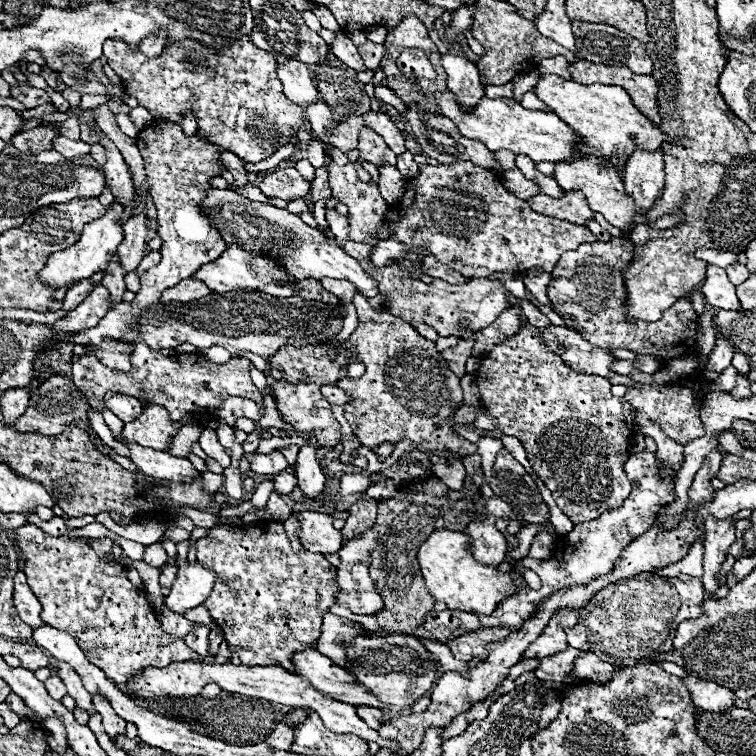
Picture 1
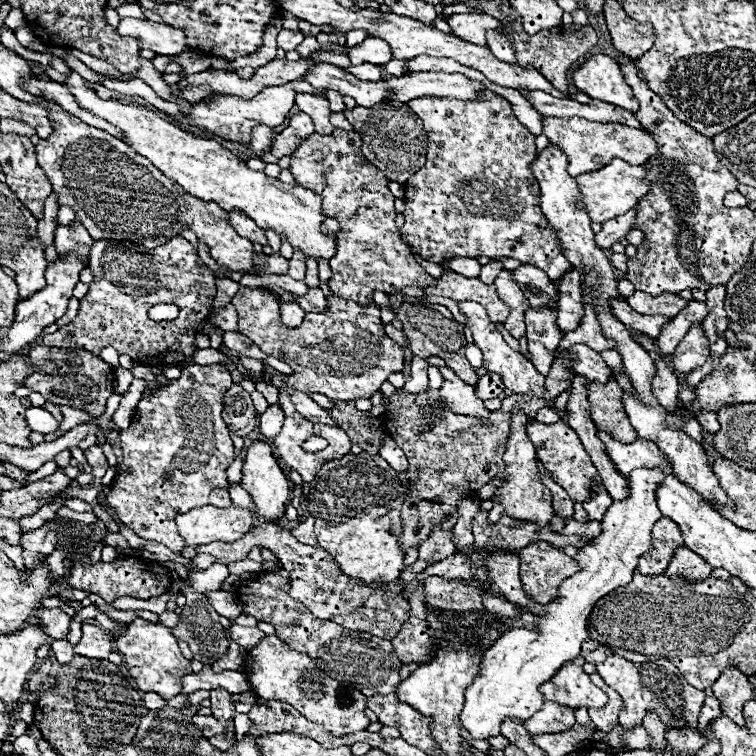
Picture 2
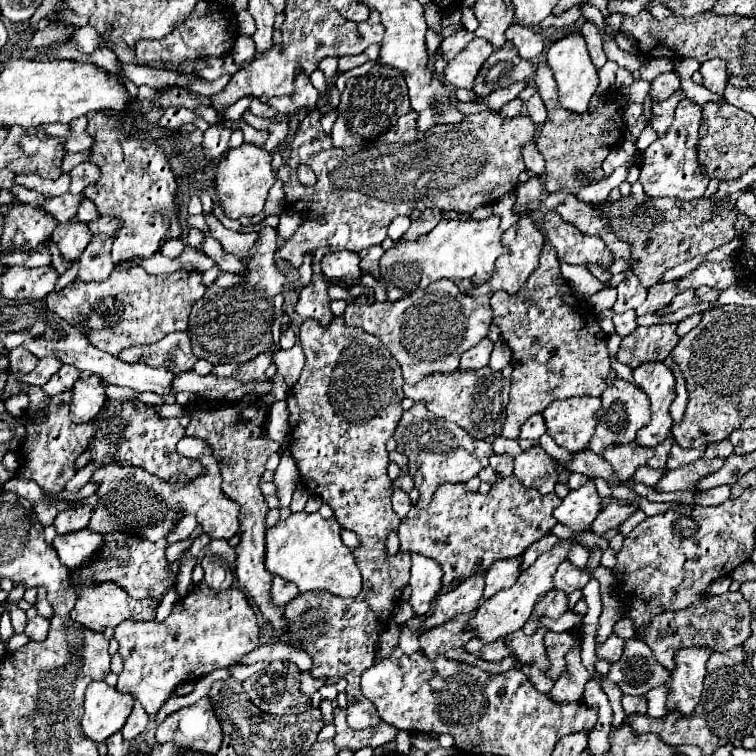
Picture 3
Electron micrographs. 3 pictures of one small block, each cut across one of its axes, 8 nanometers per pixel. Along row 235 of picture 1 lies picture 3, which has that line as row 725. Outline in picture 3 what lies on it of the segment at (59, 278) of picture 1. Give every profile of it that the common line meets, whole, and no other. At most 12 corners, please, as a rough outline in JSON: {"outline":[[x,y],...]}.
{"outline":[[106,682],[86,690],[82,730],[94,742],[118,732],[134,696]]}

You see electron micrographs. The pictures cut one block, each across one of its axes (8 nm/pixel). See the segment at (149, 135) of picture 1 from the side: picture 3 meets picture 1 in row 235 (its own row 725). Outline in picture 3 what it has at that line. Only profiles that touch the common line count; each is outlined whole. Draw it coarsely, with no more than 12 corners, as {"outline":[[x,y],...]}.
{"outline":[[206,696],[166,716],[158,744],[216,754],[222,730]]}

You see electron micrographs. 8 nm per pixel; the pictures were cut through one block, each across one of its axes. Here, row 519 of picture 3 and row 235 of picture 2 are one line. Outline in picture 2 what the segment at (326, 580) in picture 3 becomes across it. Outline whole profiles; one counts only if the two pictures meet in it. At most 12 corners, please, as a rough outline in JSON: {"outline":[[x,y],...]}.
{"outline":[[66,90],[186,194],[242,210],[304,256],[334,256],[320,196],[144,104]]}

